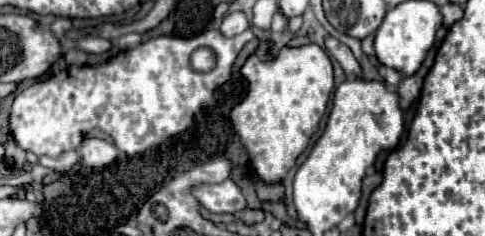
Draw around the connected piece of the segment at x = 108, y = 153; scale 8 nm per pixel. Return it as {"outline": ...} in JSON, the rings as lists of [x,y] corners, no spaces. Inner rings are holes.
{"outline":[[[84,140],[80,146],[80,156],[82,156],[84,166],[104,168],[116,160],[118,150],[114,148],[114,144],[106,140]]]}

